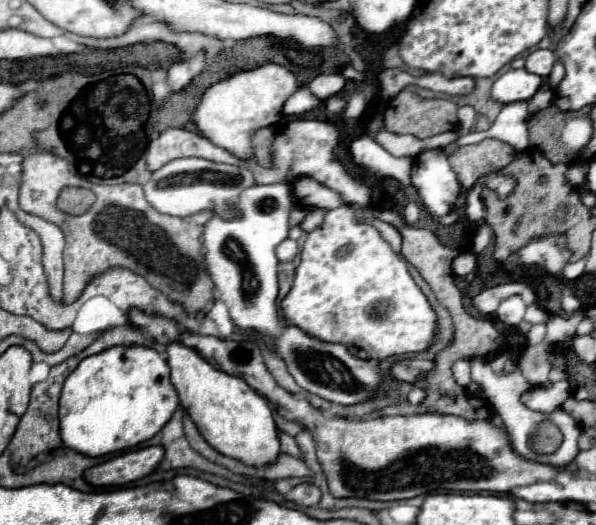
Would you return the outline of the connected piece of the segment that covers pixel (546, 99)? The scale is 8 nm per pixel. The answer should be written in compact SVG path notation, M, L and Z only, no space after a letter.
M538 91L538 93L528 101L530 113L536 113L536 111L540 111L540 109L546 109L546 107L552 103L552 97L554 97L552 91Z

